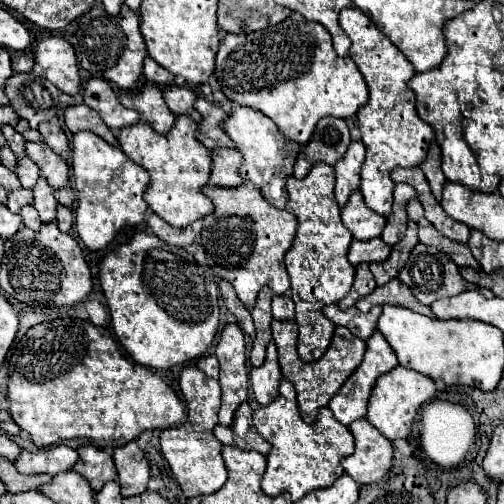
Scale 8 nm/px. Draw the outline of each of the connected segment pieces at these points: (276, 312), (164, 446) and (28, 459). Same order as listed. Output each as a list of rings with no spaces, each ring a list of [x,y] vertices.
[[[275,294],[273,304],[271,304],[271,312],[273,312],[273,318],[277,318],[277,320],[293,320],[295,318],[293,300],[287,294],[281,294],[281,296]]]
[[[193,364],[181,370],[179,386],[187,402],[187,422],[161,432],[161,452],[167,458],[169,468],[187,498],[213,494],[227,482],[227,468],[221,458],[223,444],[213,436],[213,428],[217,426],[217,412],[221,406],[221,388],[217,380],[205,376]]]
[[[53,446],[47,450],[37,450],[37,452],[27,452],[21,450],[19,458],[13,462],[17,472],[21,474],[49,474],[55,476],[63,470],[71,470],[73,464],[77,462],[77,452],[69,446]]]

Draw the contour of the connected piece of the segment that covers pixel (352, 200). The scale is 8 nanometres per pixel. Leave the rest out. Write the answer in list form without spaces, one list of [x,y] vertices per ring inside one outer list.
[[[355,190],[349,196],[349,202],[341,208],[341,220],[353,232],[353,236],[357,240],[369,240],[369,238],[381,236],[383,226],[387,222],[385,216],[381,216],[365,206],[359,190]]]

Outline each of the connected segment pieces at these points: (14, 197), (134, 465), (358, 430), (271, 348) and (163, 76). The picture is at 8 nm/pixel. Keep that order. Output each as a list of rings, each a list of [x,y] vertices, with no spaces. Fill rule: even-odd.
[[[19,188],[19,190],[13,190],[9,192],[9,200],[7,200],[7,208],[11,212],[19,212],[23,206],[31,204],[33,202],[33,192],[27,190],[27,188]]]
[[[129,442],[121,448],[115,448],[115,468],[117,484],[121,486],[121,496],[135,496],[147,490],[149,482],[149,462],[143,450]]]
[[[365,418],[349,424],[349,430],[355,436],[355,452],[343,458],[341,466],[357,484],[381,480],[393,462],[391,442]]]
[[[271,340],[267,344],[267,356],[265,356],[263,366],[253,368],[251,370],[251,376],[249,376],[249,382],[251,382],[251,388],[253,388],[255,400],[261,406],[265,406],[265,404],[269,404],[269,402],[275,400],[277,390],[279,390],[281,376],[283,374],[281,374],[279,362],[277,362],[277,348],[275,348],[275,342]]]
[[[145,58],[145,64],[143,64],[143,76],[149,80],[149,82],[153,82],[153,84],[157,84],[157,86],[169,86],[169,84],[173,84],[173,74],[169,72],[169,70],[165,70],[163,66],[159,66],[153,58]]]

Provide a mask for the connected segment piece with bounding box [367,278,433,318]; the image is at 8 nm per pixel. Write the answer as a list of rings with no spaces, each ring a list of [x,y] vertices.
[[[397,278],[391,280],[391,282],[385,284],[385,286],[377,286],[377,288],[367,296],[367,300],[369,300],[371,304],[379,304],[379,306],[383,306],[383,304],[403,306],[403,308],[409,308],[409,310],[415,310],[415,312],[419,312],[419,314],[425,314],[425,316],[433,318],[431,308],[429,308],[429,306],[423,306],[423,304],[411,294],[411,290],[409,290],[401,280],[397,280]]]

